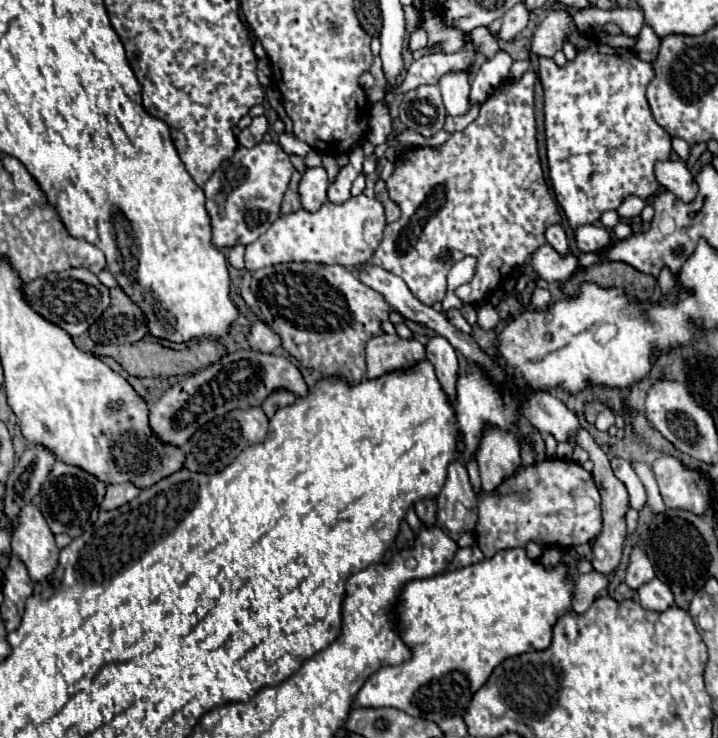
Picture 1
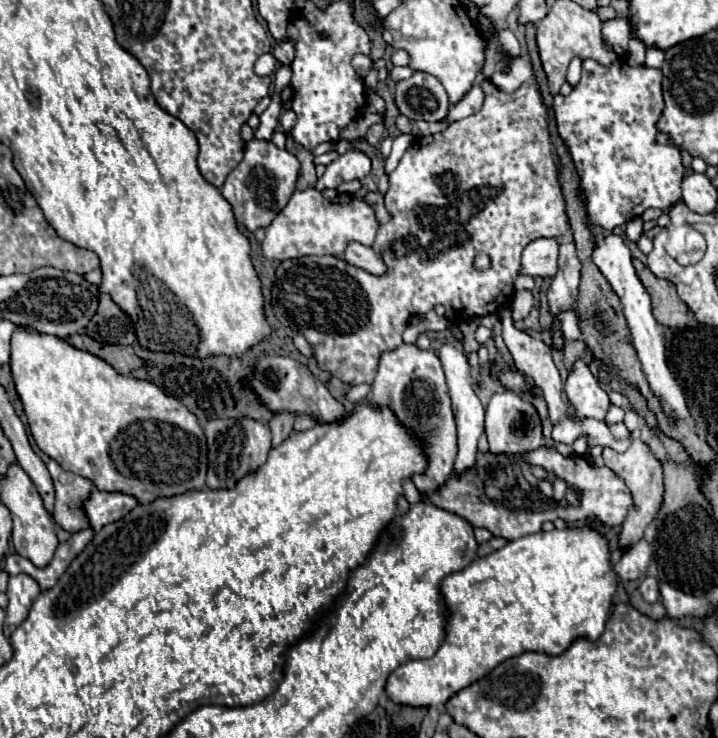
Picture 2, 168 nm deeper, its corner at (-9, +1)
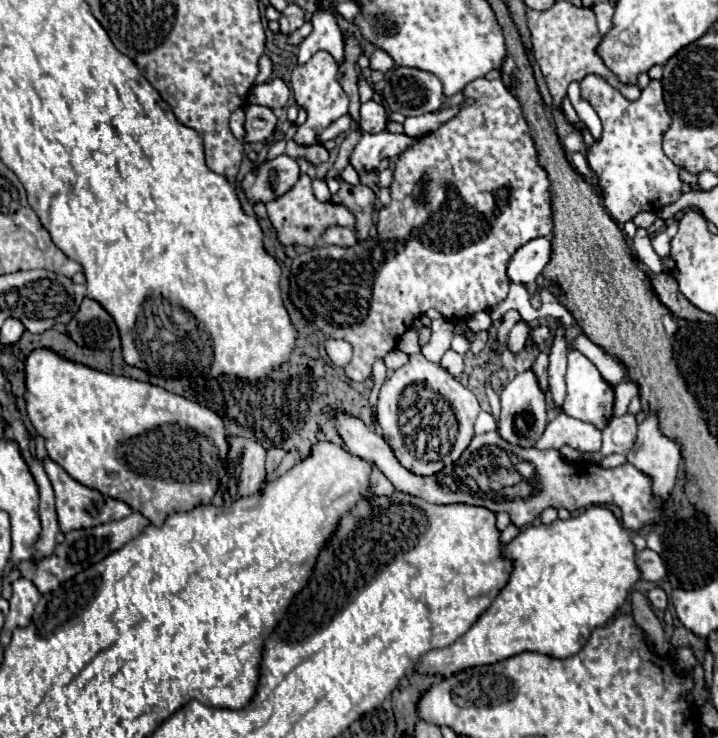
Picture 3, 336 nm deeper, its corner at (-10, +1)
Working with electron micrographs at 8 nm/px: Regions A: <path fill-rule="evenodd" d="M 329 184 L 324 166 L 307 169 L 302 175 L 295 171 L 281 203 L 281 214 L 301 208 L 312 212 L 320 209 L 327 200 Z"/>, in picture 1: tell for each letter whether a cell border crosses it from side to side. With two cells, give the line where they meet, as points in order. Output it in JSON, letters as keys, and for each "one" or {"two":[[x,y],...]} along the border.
{"A":{"two":[[302,175],[298,184],[301,207]]}}

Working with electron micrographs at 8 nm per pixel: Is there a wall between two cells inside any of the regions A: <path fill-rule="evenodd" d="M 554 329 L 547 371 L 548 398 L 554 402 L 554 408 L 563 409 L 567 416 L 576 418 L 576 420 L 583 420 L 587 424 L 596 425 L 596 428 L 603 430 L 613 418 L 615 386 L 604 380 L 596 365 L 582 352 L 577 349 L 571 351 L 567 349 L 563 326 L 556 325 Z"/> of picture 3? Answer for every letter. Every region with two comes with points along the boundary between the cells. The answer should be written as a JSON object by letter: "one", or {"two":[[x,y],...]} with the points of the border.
{"A":{"two":[[568,350],[564,375],[566,394],[562,404],[563,408]]}}

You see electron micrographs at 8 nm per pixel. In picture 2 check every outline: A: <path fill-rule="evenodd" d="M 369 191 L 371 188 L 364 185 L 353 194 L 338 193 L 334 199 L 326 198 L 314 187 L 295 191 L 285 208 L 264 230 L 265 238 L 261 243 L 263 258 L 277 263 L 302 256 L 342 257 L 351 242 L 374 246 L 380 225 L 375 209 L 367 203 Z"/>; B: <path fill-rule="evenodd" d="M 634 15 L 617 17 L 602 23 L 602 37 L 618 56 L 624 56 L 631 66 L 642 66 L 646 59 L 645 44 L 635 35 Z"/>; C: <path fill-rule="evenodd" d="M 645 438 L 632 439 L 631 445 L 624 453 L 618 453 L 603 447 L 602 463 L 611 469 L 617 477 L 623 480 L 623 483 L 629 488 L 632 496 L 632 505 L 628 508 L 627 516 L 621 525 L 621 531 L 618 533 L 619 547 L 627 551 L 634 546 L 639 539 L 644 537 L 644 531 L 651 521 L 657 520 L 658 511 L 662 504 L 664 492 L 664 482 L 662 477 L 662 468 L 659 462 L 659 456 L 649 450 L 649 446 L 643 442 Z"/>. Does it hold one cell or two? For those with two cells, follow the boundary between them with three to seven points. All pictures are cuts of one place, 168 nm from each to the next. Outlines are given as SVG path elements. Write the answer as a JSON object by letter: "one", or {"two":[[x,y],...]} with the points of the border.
{"A":"one","B":{"two":[[626,18],[626,22],[629,25],[629,41],[625,55]]},"C":"one"}

